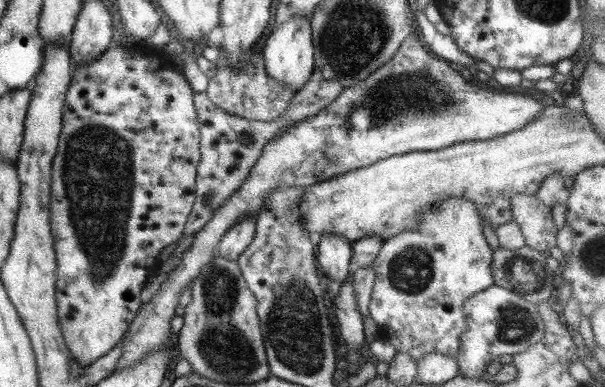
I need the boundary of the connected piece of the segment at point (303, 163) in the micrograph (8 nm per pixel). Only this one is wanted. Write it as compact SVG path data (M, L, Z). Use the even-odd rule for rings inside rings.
M410 34L401 43L398 51L381 65L381 68L374 70L364 81L359 81L353 88L342 89L339 96L325 105L313 115L298 121L289 126L277 139L269 140L264 146L253 165L249 170L243 183L213 212L209 221L202 225L202 228L193 236L193 242L181 256L180 264L167 276L167 280L161 283L159 293L151 296L147 303L142 304L125 335L120 339L121 356L115 363L114 371L125 369L133 363L139 363L149 351L161 349L168 343L172 336L169 330L169 321L175 315L174 309L178 305L181 289L188 289L193 277L199 273L201 265L213 259L215 253L213 247L229 229L229 225L235 225L241 215L257 215L257 209L261 207L261 201L265 201L265 195L277 185L281 187L305 187L320 181L326 181L331 177L339 176L353 169L363 168L372 165L374 162L403 155L410 152L437 151L450 145L465 141L485 141L505 135L535 120L535 116L545 109L539 101L525 95L513 93L494 93L492 89L483 90L473 87L464 77L459 77L447 62L437 58L427 47L423 47L414 34Z

